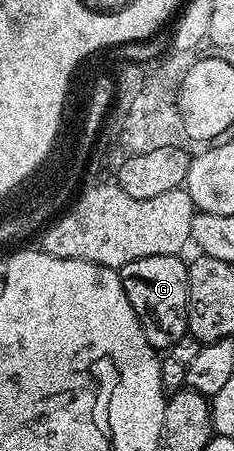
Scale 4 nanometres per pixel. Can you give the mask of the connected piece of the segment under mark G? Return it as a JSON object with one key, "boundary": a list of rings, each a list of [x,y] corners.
{"boundary":[[[181,255],[136,258],[136,262],[128,262],[123,268],[117,269],[124,294],[128,294],[128,302],[132,302],[132,310],[136,310],[144,334],[155,350],[173,349],[174,344],[188,334],[188,264],[182,259]]]}

